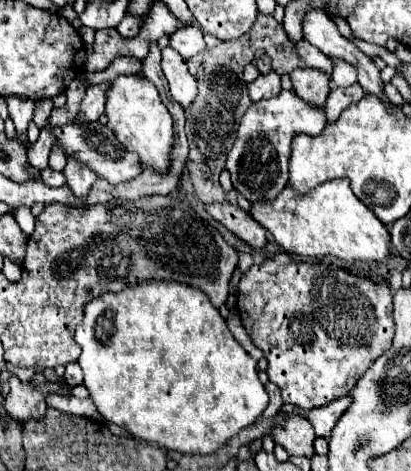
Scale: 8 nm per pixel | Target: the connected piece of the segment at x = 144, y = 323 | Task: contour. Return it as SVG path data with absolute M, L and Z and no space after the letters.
M154 281L154 283L142 283L138 289L126 289L122 293L106 293L94 299L94 303L88 303L84 307L84 321L76 327L76 343L82 347L78 365L84 371L84 387L90 391L90 399L96 405L98 413L120 427L124 427L134 439L156 443L168 451L188 453L188 455L212 455L220 447L224 447L234 435L238 435L242 429L254 425L258 417L268 407L268 395L264 391L264 385L258 379L258 367L256 359L252 359L242 345L234 339L230 329L226 327L226 321L220 317L214 307L210 307L206 295L194 287L186 287L180 283L166 283L166 281Z

